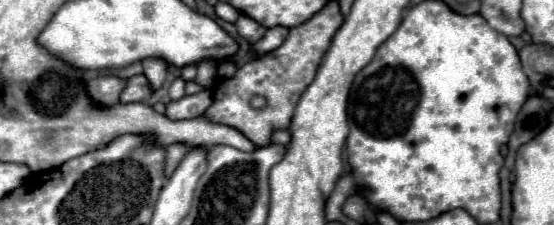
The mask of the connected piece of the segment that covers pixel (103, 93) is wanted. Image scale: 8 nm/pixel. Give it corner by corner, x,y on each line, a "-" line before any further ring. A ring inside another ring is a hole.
100,76
100,78
90,80
86,86
88,86
88,94
96,102
110,106
110,104
116,104
118,102
120,90
124,88
124,80
114,78
114,76

